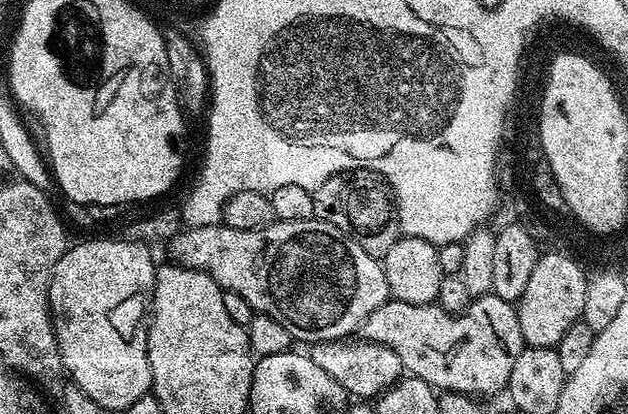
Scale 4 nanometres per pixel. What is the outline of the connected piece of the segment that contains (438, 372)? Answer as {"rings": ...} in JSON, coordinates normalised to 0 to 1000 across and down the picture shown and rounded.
{"rings":[[[772,710],[755,720],[747,739],[740,744],[737,756],[723,756],[720,751],[707,751],[696,732],[682,732],[680,737],[648,737],[648,727],[635,727],[629,720],[619,720],[615,732],[604,737],[604,746],[597,746],[597,756],[591,756],[576,775],[572,792],[573,816],[602,829],[604,833],[616,833],[616,843],[629,843],[635,872],[642,872],[645,896],[659,915],[672,915],[680,920],[685,935],[702,949],[732,949],[748,959],[768,959],[766,954],[791,954],[806,942],[811,932],[811,913],[814,911],[814,882],[820,882],[820,862],[826,862],[826,853],[836,845],[839,831],[833,824],[833,804],[826,795],[826,766],[823,763],[823,744],[815,732],[801,727],[801,717],[788,710]]]}

